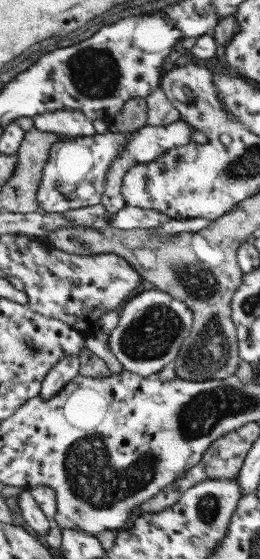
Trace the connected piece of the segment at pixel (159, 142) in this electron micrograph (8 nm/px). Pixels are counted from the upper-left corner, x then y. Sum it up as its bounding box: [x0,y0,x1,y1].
[102,119,193,214]

